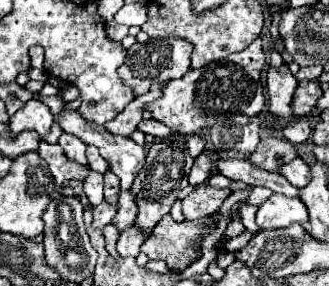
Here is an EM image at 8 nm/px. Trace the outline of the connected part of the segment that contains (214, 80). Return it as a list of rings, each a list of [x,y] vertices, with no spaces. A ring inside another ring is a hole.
[[[257,38],[243,52],[215,60],[199,70],[189,70],[179,80],[169,80],[163,88],[163,96],[149,104],[147,110],[151,110],[155,120],[185,136],[197,134],[203,128],[211,128],[215,124],[215,118],[225,112],[243,112],[247,116],[257,116],[265,106],[265,94],[259,82],[263,64],[265,54],[261,48],[261,38]],[[207,102],[211,102],[211,112],[207,110]]]

